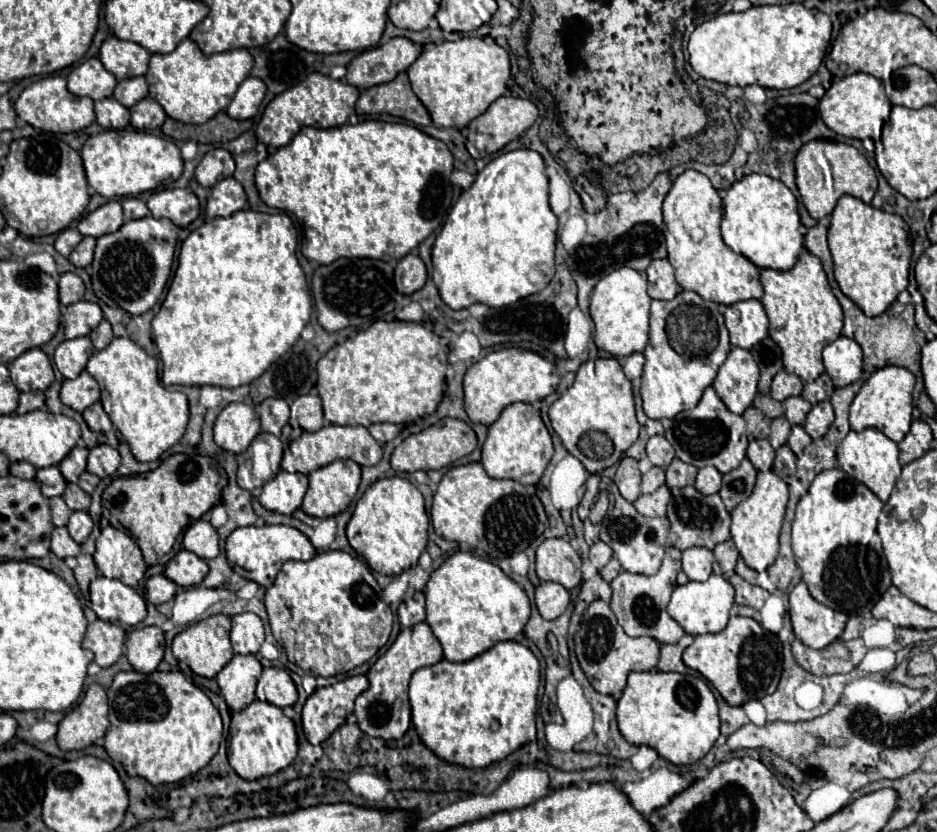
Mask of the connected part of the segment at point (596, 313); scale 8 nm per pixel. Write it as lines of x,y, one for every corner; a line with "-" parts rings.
620,267
598,281
594,295
590,299
590,317
594,321
594,343
598,349
608,351
614,357
632,355
644,351
648,345
648,317
650,317
650,297
646,293
646,277
630,267

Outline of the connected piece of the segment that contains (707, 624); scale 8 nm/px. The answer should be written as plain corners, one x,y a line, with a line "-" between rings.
710,575
706,581
696,583
688,581
686,585
678,585
668,603
668,615
692,637
704,633
720,633
730,617
730,609
734,605
734,587
722,575

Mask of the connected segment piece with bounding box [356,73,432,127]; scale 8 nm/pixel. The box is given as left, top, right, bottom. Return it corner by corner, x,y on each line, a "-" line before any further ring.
400,73
390,83
382,83
382,85
364,89
356,103
356,113
358,115
390,113
390,115
408,119
420,127
432,125
432,119
428,119
426,107
414,95
406,73

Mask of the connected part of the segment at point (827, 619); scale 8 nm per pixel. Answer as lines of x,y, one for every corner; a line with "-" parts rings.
802,581
790,591
790,619
796,637
812,649
824,649
836,641
848,621
844,613
818,603

